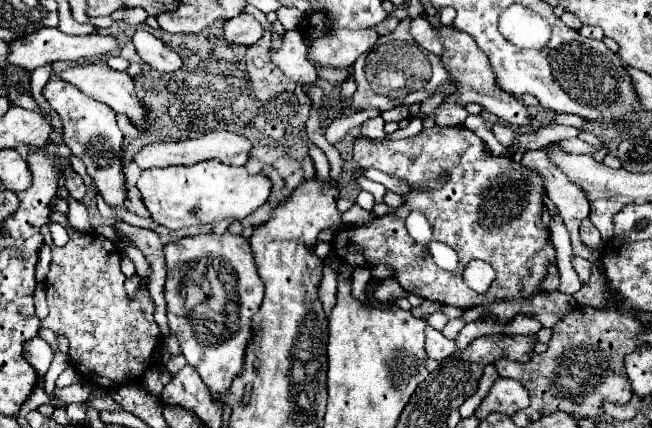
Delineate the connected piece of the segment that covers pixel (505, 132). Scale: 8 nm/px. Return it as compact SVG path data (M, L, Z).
M496 122L492 130L502 146L512 146L516 142L516 132L512 130L512 126L504 126L502 122Z

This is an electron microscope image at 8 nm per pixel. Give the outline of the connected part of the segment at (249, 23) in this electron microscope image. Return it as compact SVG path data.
M240 14L224 24L224 36L234 44L252 46L262 38L262 34L262 24L250 14Z

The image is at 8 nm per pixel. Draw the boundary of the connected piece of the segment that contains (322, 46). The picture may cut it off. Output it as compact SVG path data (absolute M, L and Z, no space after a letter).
M376 28L362 30L330 30L326 38L314 42L304 40L308 46L308 58L320 66L352 66L360 54L370 50L378 40Z

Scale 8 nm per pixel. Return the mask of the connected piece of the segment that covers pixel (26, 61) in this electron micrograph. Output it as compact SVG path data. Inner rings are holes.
M44 28L36 30L36 34L28 34L28 38L20 38L10 44L10 56L8 62L26 70L36 70L38 66L52 64L58 60L68 62L96 62L102 56L110 56L118 52L122 46L114 36L100 36L100 34L88 34L88 36L68 36L60 32L58 28Z

